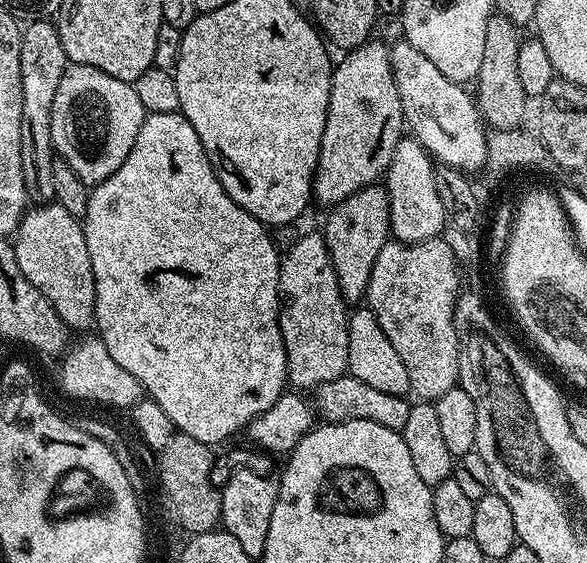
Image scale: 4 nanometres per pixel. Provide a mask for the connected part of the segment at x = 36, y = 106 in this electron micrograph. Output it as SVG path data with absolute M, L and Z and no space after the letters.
M35 18L21 32L21 178L25 178L28 201L51 202L53 194L53 162L57 158L51 144L51 115L53 98L57 98L57 86L61 86L61 74L69 67L65 46L61 46L59 29L50 19Z

